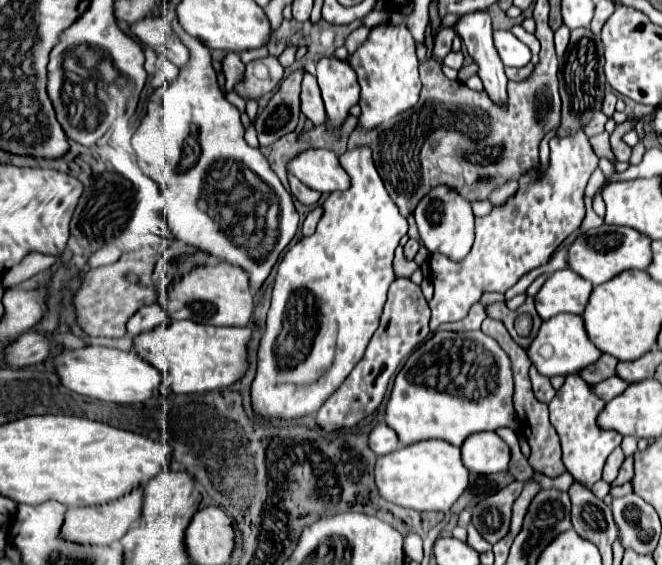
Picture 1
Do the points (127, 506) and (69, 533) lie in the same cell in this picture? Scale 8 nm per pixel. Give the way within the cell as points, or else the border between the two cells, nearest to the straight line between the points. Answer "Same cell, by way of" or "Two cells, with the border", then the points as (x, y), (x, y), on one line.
Same cell, by way of (101, 521)

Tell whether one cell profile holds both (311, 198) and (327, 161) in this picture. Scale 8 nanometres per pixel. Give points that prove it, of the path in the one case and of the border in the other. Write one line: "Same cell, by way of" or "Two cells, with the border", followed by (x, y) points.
Two cells, with the border (288, 172), (293, 173), (310, 189), (315, 189), (321, 194)

